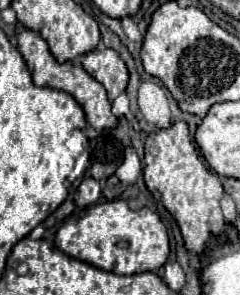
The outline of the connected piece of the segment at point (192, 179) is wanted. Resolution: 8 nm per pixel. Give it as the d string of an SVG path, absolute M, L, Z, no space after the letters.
M174 121L166 129L152 131L144 141L144 181L148 191L178 221L188 251L202 253L210 237L224 229L220 197L224 193L218 175L204 165L188 131L186 121Z

